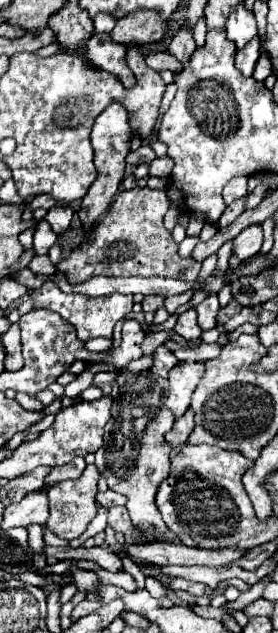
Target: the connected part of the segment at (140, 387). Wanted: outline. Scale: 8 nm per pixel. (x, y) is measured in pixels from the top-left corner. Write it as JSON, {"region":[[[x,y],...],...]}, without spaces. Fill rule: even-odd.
{"region":[[[125,371],[117,377],[119,393],[113,401],[113,417],[105,425],[105,441],[103,447],[97,449],[95,465],[101,475],[107,479],[109,489],[127,495],[127,511],[131,515],[133,525],[139,523],[151,525],[155,531],[163,533],[165,543],[173,543],[177,537],[171,533],[161,513],[155,505],[155,493],[163,477],[169,475],[169,451],[171,447],[165,441],[165,433],[173,427],[173,413],[165,407],[165,391],[167,381],[159,377],[151,377],[151,371],[131,373]],[[153,469],[149,475],[147,471]]]}

